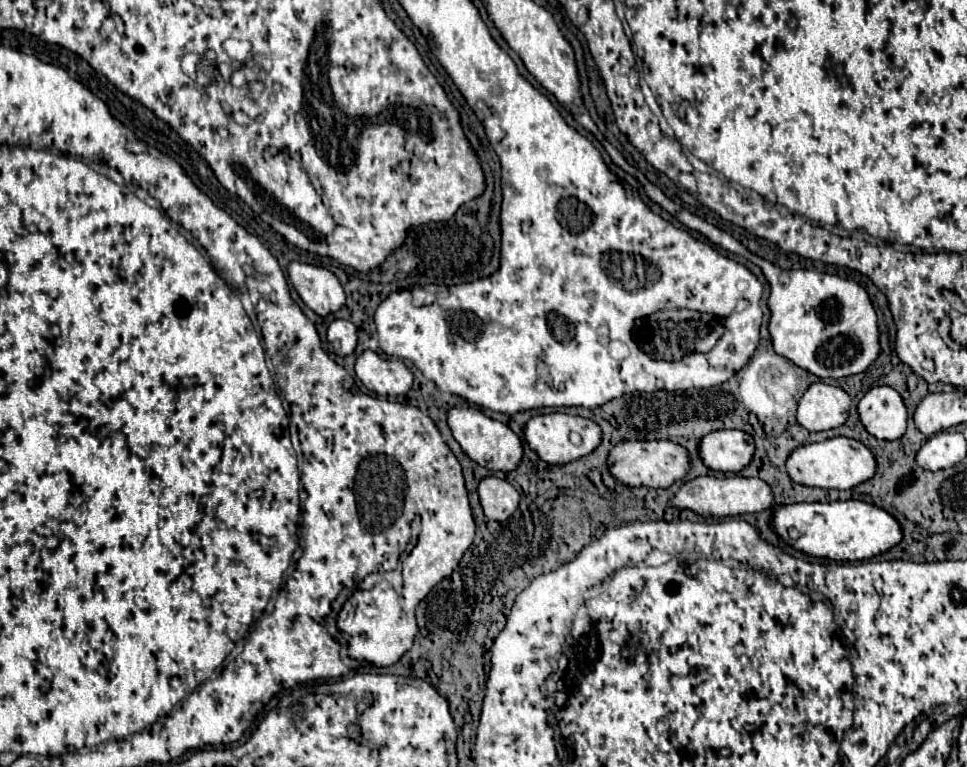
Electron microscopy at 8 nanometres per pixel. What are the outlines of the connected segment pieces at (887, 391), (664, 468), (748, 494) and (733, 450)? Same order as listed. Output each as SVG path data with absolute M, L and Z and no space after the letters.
M874 387L858 403L858 417L876 439L894 441L906 431L906 407L892 387Z
M622 441L612 447L608 455L608 469L612 477L628 487L670 487L688 471L688 453L672 441Z
M696 477L692 481L686 481L678 489L678 493L670 499L670 505L672 505L672 509L678 509L678 511L690 509L700 517L734 517L734 515L764 511L774 505L774 497L772 497L768 483L764 483L762 479Z
M720 429L700 439L698 453L704 465L712 471L740 473L754 455L754 441L744 431Z

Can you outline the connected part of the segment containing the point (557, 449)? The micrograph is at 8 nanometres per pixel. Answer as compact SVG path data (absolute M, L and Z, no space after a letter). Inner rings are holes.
M548 413L548 415L536 415L526 423L524 439L542 461L562 465L594 451L600 443L600 427L584 417L572 417L566 413Z

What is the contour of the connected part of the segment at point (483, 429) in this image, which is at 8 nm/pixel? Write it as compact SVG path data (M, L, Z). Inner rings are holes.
M452 407L448 411L448 427L452 429L452 435L460 443L462 451L480 467L508 473L522 459L522 443L518 435L508 425L486 417L478 407Z

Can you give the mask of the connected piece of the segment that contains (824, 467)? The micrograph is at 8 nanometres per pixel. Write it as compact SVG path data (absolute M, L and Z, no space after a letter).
M832 437L822 443L800 445L800 449L794 449L786 461L786 471L790 479L800 485L844 491L872 479L872 475L876 473L876 461L870 449L860 441L848 439L848 437Z

